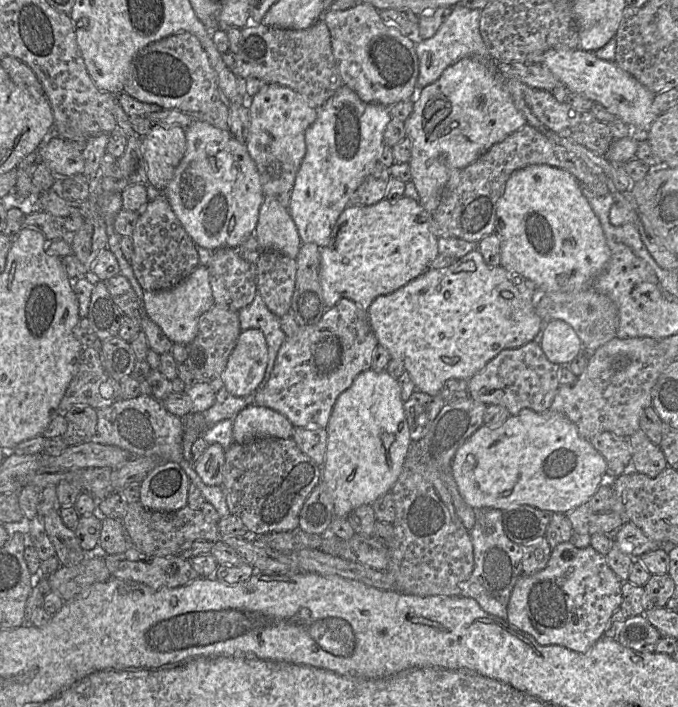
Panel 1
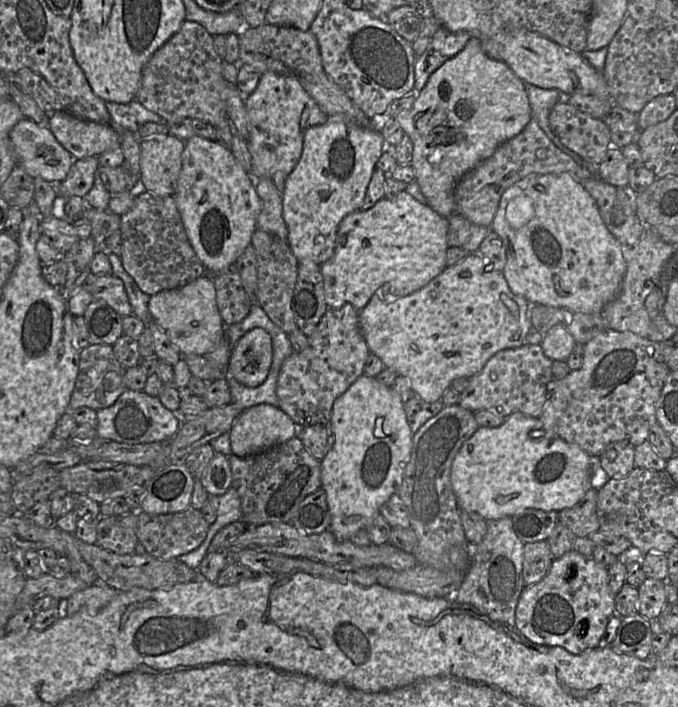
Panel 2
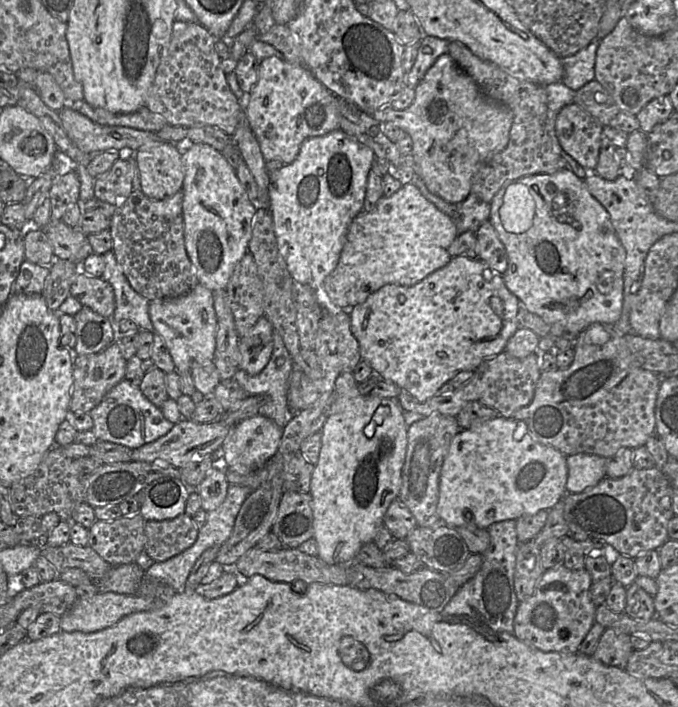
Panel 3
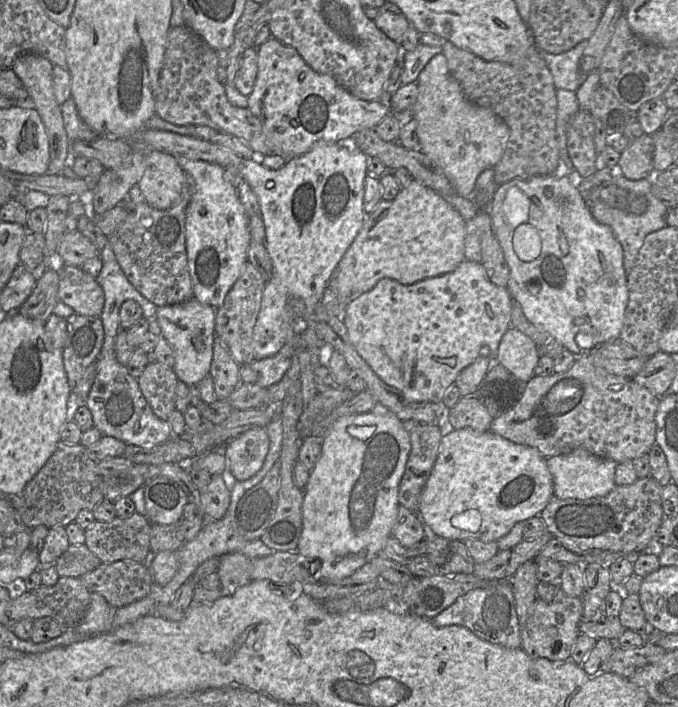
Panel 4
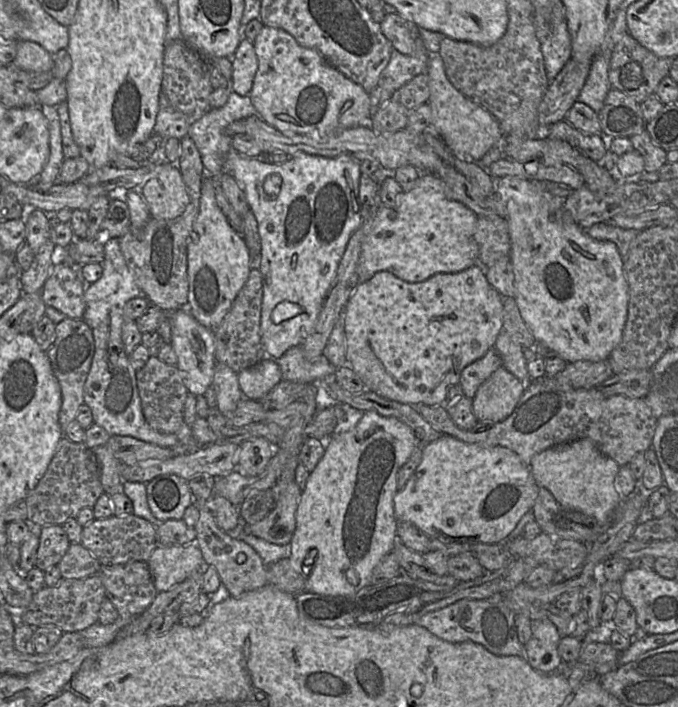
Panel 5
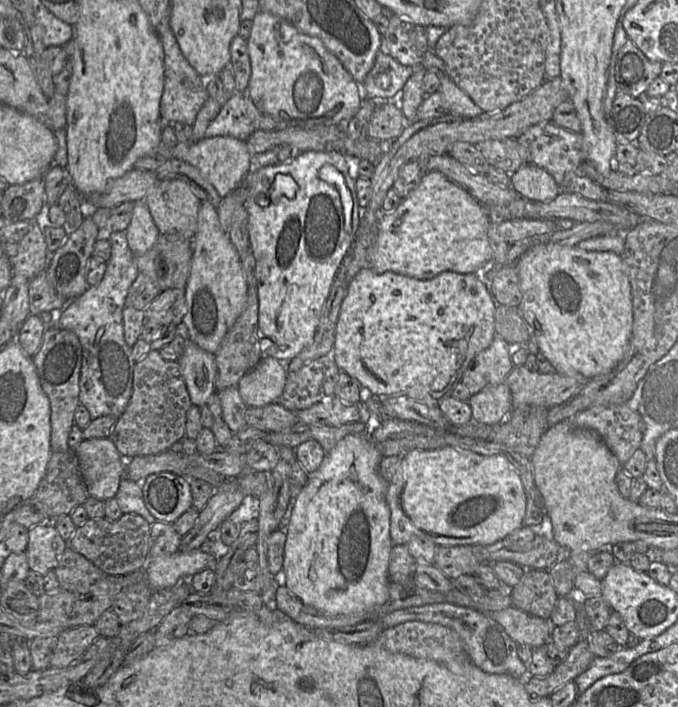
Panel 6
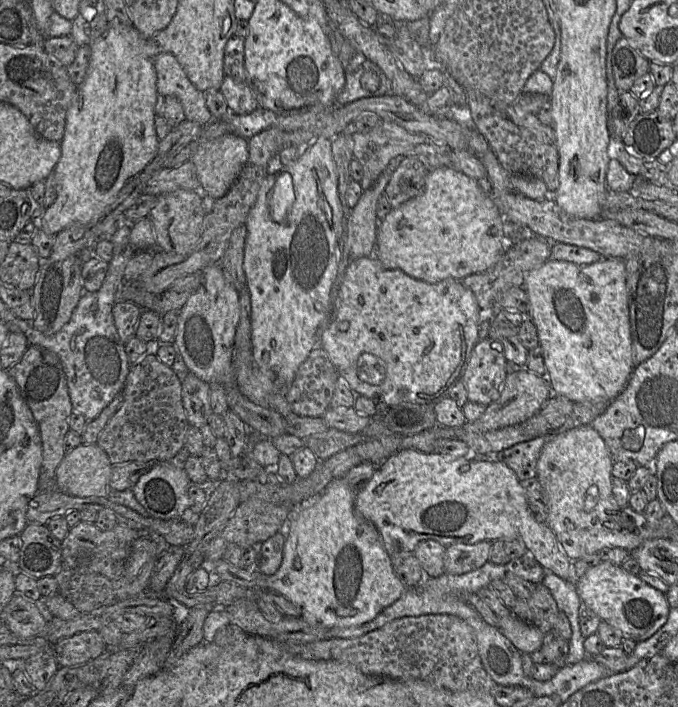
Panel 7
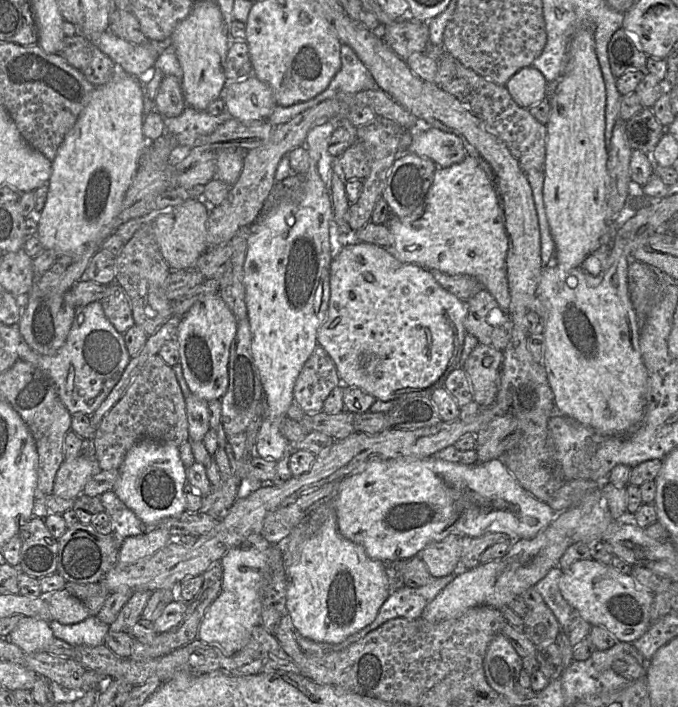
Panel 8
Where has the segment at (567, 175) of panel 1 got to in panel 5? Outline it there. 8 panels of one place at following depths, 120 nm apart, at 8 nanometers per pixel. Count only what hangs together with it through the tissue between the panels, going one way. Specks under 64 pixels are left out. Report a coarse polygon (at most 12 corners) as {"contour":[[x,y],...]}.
{"contour":[[494,179],[520,314],[567,363],[609,358],[629,286],[566,198]]}

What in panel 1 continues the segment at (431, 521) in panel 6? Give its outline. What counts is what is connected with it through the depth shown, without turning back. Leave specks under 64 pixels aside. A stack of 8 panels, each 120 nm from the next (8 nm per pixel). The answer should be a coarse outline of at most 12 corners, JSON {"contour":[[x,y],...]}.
{"contour":[[567,417],[483,424],[452,474],[473,508],[570,512],[604,457]]}

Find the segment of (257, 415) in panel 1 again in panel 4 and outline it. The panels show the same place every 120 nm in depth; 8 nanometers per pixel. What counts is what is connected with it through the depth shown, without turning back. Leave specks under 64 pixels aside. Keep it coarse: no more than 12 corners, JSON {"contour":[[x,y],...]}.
{"contour":[[254,427],[223,447],[235,480],[263,466],[270,439]]}

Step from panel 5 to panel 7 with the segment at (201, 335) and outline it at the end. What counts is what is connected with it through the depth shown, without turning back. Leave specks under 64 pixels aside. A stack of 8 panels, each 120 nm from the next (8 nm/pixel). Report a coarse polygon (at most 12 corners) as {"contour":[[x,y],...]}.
{"contour":[[190,372],[181,384],[188,423],[200,429],[212,413],[210,384]]}

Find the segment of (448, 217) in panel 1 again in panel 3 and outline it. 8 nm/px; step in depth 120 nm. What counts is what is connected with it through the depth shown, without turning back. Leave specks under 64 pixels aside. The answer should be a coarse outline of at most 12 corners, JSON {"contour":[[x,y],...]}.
{"contour":[[462,42],[448,54],[514,116],[508,145],[475,174],[491,204],[507,182],[571,169],[547,132],[545,86]]}

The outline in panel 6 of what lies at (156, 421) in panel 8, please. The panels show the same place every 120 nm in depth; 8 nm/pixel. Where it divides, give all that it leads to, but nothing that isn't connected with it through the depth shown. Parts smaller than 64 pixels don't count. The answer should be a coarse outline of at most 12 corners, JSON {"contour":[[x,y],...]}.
{"contour":[[151,349],[109,440],[124,460],[168,451],[191,405],[178,361]]}

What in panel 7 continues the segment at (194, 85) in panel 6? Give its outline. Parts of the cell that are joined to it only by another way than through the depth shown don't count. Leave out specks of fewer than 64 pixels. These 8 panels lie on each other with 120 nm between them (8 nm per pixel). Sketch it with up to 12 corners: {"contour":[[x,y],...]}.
{"contour":[[168,52],[153,58],[157,95],[175,96],[185,119],[211,119],[205,96]]}

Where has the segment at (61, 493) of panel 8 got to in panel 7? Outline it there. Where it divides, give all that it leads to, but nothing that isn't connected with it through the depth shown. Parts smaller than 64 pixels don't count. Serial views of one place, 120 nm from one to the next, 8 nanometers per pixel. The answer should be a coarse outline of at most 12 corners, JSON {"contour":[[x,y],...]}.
{"contour":[[96,443],[60,462],[55,483],[75,497],[107,497],[112,463]]}

